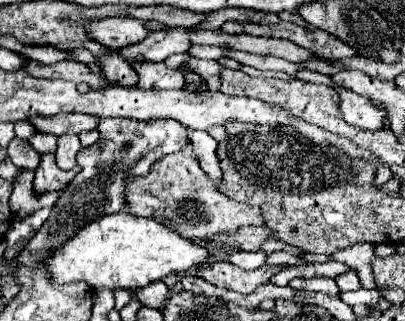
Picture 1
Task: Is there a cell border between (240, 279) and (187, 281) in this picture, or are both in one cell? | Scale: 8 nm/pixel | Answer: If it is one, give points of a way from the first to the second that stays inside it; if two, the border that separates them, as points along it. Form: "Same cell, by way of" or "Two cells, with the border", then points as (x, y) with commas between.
Two cells, with the border (194, 272), (195, 275), (198, 275), (200, 278), (203, 278), (204, 280), (211, 282), (214, 286), (219, 287), (221, 291)

